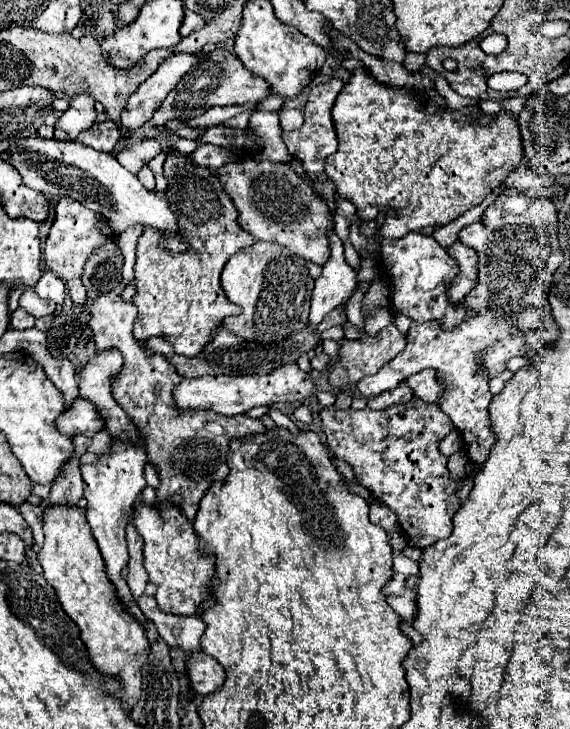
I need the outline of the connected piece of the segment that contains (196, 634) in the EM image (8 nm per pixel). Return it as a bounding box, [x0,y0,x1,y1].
[138,594,206,662]

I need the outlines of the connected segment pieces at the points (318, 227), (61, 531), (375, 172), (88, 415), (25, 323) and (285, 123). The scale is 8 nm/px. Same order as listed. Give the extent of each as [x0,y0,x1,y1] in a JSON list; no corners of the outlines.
[[216,156,334,264],[38,504,148,712],[326,68,522,238],[56,398,102,438],[10,308,34,330],[279,108,304,131]]

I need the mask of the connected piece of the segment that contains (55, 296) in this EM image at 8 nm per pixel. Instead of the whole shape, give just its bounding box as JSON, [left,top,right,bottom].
[34,270,64,304]

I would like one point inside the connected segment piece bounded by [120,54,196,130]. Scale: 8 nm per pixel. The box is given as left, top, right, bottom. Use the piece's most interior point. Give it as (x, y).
(146, 100)

